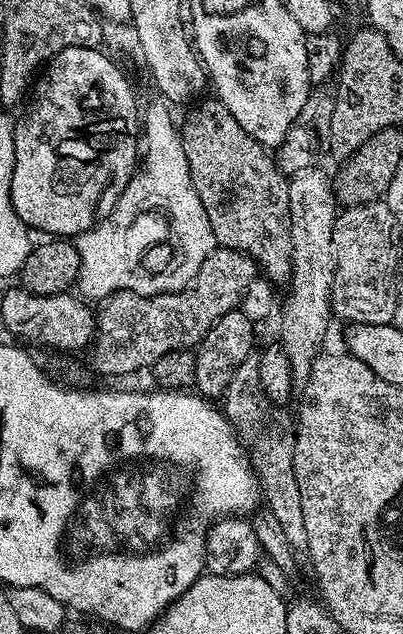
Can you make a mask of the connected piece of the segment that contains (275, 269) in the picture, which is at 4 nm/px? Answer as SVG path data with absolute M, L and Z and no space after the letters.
M217 98L203 100L191 105L181 119L181 142L195 197L208 215L215 243L249 255L271 283L287 283L292 260L289 179L271 153L241 128L224 103Z

